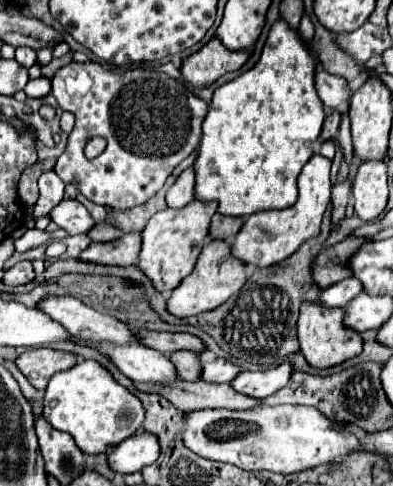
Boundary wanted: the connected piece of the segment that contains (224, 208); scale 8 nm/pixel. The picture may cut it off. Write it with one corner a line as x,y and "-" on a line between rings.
278,20
256,66
216,88
202,122
202,140
194,162
196,200
216,200
220,214
238,218
296,204
296,178
312,158
312,146
326,118
314,88
316,62
298,32

